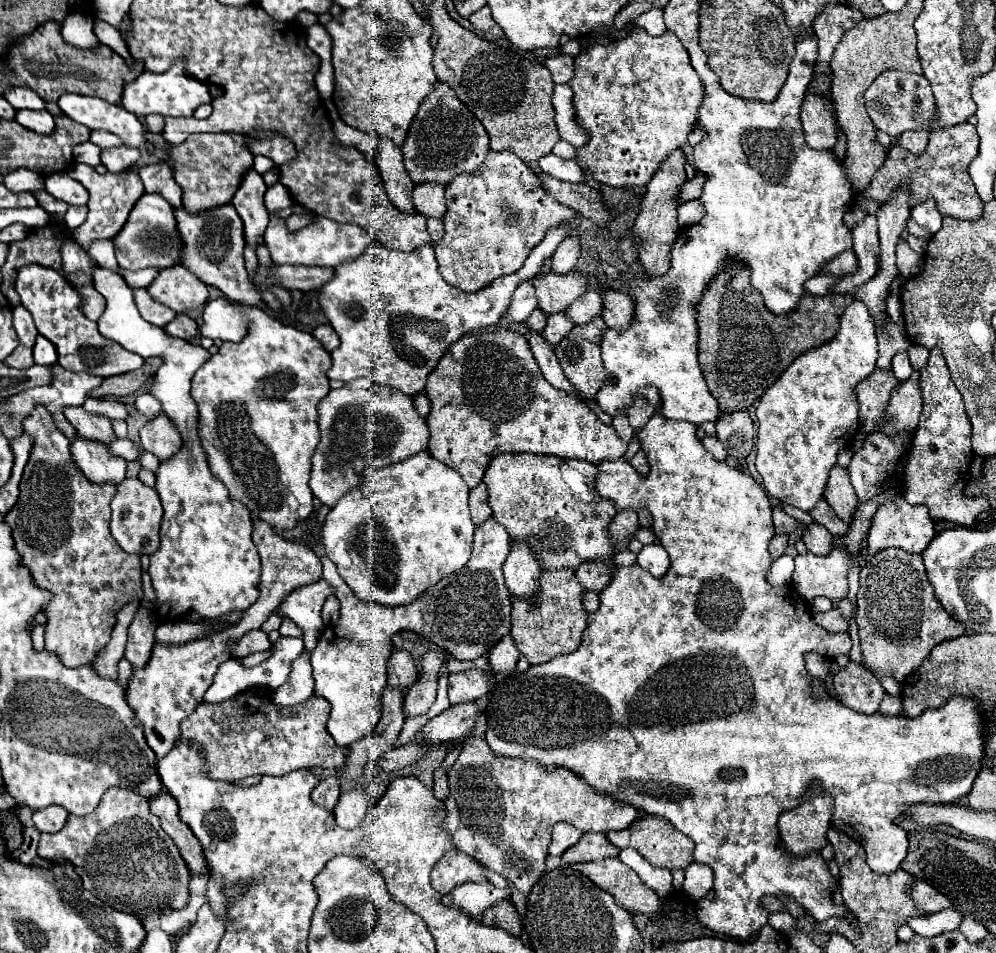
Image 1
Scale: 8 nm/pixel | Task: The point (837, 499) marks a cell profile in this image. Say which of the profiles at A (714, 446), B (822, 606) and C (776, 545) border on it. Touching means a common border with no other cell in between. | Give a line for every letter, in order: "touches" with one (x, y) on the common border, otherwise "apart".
A: apart
B: apart
C: apart

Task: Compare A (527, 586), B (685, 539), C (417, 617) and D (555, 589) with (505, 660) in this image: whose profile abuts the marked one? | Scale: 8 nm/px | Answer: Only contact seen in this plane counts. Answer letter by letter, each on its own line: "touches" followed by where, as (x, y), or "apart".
A: apart
B: touches (506, 675)
C: touches (496, 643)
D: touches (515, 644)

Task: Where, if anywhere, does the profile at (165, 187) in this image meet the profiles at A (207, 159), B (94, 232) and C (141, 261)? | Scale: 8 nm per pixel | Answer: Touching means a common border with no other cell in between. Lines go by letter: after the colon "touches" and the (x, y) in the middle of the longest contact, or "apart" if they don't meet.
A: touches (176, 183)
B: touches (141, 179)
C: touches (161, 197)

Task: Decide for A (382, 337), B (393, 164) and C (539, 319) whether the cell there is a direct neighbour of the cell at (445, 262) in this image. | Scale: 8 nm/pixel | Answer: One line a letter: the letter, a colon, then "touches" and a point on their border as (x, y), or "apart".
A: touches (496, 277)
B: apart
C: apart

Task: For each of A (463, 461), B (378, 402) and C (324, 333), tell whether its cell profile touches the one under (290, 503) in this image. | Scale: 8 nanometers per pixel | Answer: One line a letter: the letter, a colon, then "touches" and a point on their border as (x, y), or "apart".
A: apart
B: touches (317, 444)
C: touches (320, 342)

